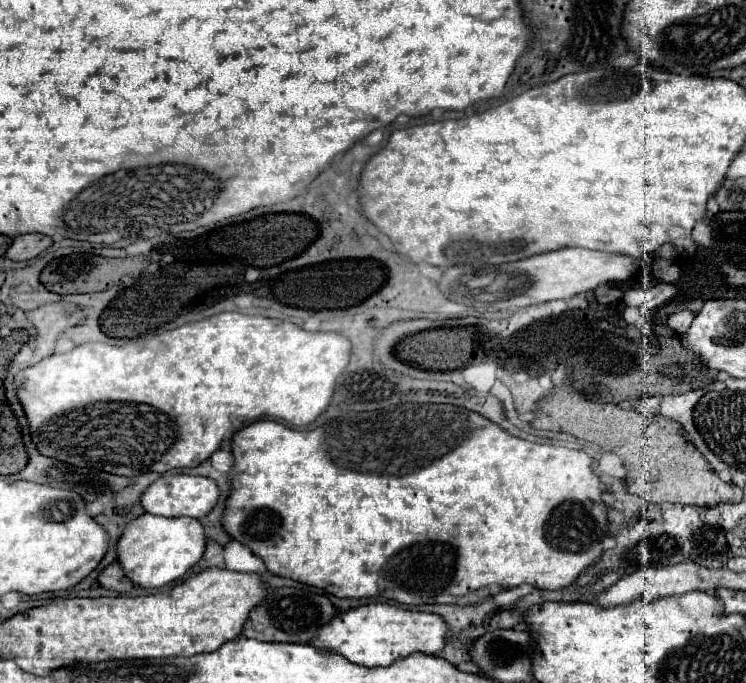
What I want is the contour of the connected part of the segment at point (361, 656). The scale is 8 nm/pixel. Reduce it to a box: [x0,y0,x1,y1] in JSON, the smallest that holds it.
[309,603,447,667]

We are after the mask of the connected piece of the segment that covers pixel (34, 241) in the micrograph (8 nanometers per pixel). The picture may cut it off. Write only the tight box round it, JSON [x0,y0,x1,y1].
[5,233,53,261]

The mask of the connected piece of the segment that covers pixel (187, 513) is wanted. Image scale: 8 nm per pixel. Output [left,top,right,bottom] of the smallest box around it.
[141,475,219,517]

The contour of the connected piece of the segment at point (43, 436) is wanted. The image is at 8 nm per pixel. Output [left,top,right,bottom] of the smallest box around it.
[13,313,351,477]

